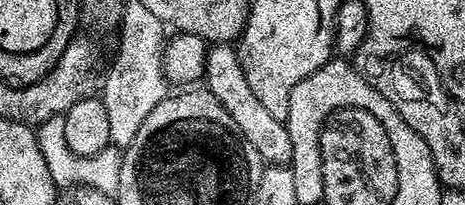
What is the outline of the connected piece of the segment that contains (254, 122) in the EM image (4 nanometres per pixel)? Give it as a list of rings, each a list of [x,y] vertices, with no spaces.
[[[214,44],[206,52],[206,72],[204,82],[208,89],[214,93],[216,100],[228,108],[228,116],[236,120],[236,128],[244,132],[248,144],[256,148],[256,152],[261,156],[263,163],[272,166],[287,165],[292,156],[292,136],[286,131],[286,124],[276,120],[260,104],[260,100],[252,93],[252,87],[244,76],[244,68],[238,59],[238,51],[230,44]]]

